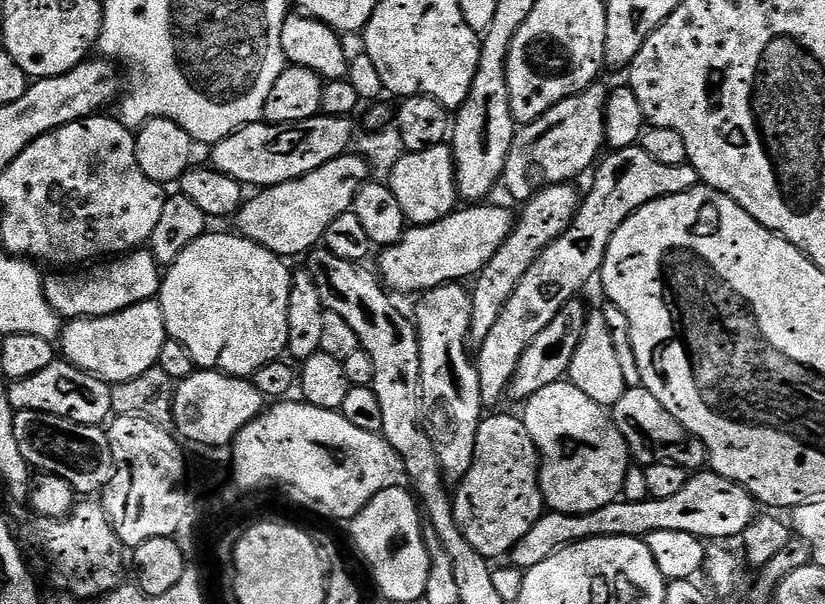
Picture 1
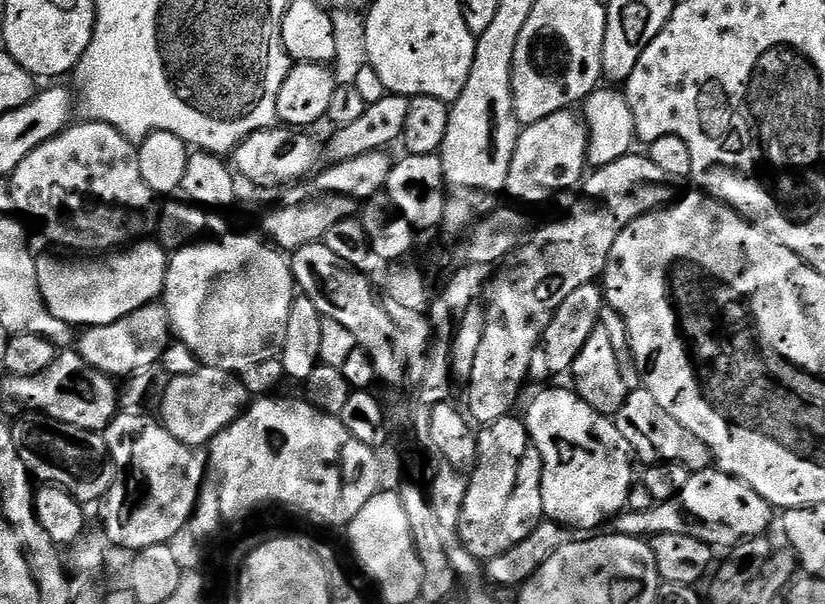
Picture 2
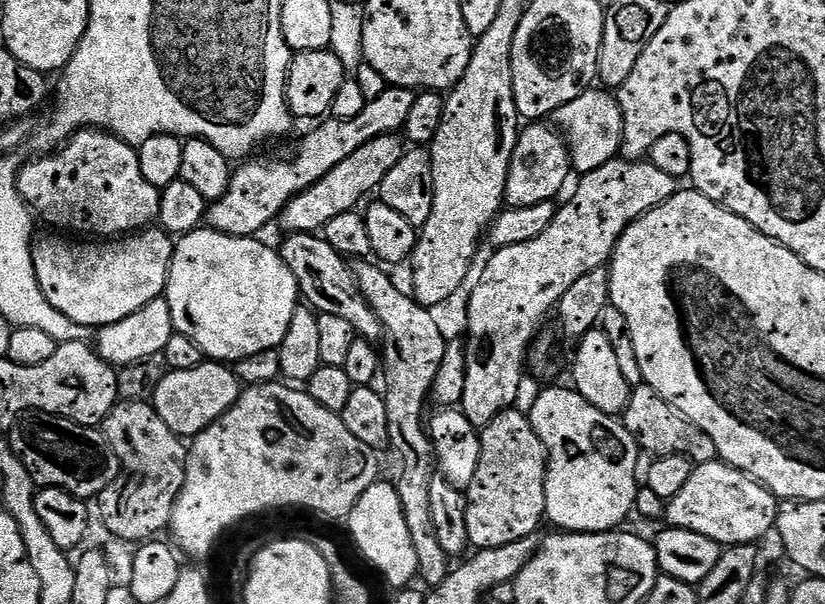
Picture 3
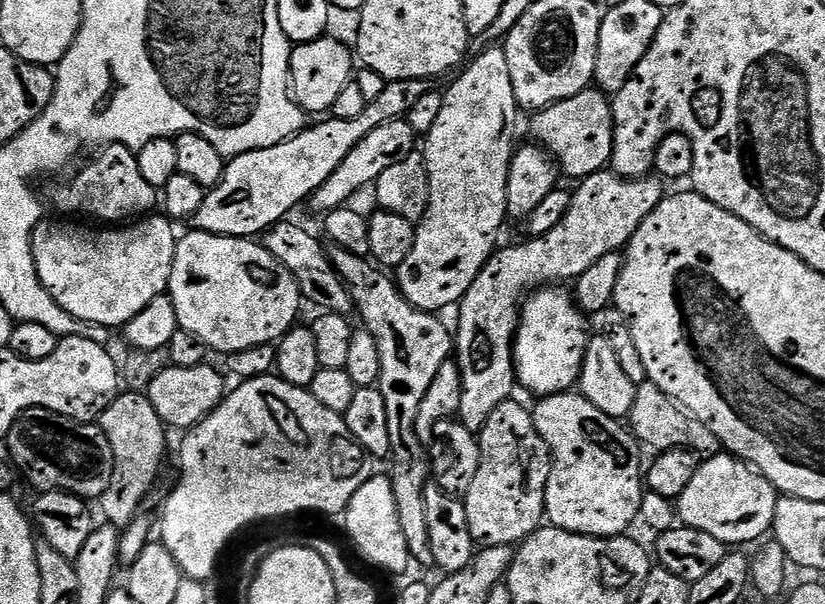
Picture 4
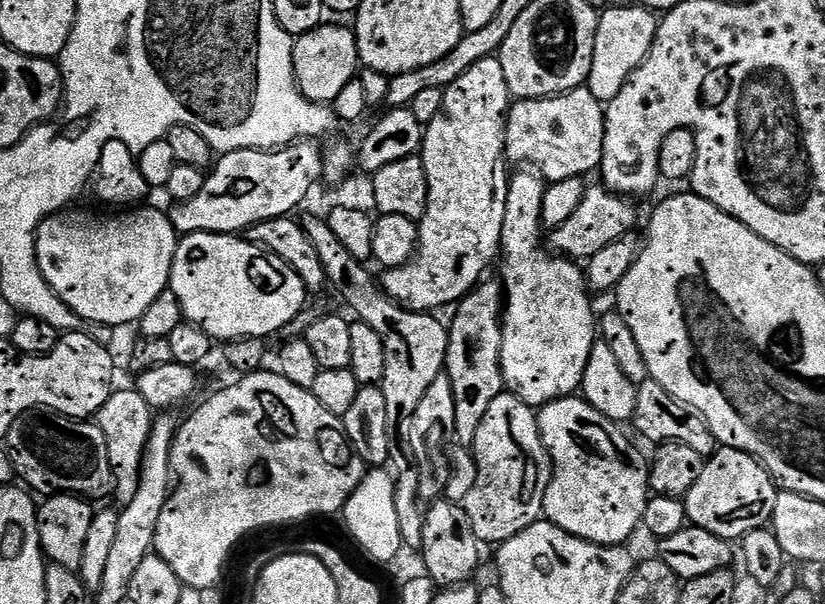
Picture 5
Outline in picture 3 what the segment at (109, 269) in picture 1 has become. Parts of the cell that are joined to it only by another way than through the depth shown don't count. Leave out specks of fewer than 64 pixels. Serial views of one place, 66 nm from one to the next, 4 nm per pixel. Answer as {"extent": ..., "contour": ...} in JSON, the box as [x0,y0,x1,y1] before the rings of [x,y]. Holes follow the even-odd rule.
{"extent":[33,226,174,330],"contour":[[[149,226],[127,236],[108,238],[103,242],[84,242],[88,244],[79,244],[76,241],[79,239],[69,238],[64,234],[52,235],[56,236],[44,236],[41,240],[39,237],[33,243],[34,274],[38,278],[38,286],[42,286],[42,294],[46,294],[46,302],[50,302],[50,306],[54,306],[54,310],[58,310],[66,318],[96,330],[142,310],[142,306],[165,295],[174,240],[163,228]]]}

